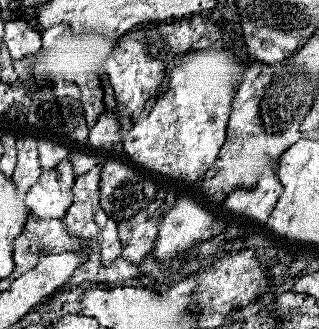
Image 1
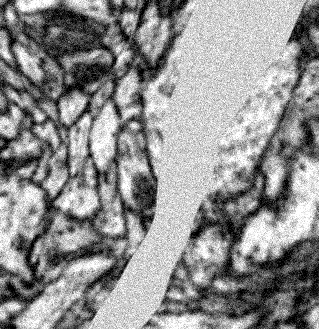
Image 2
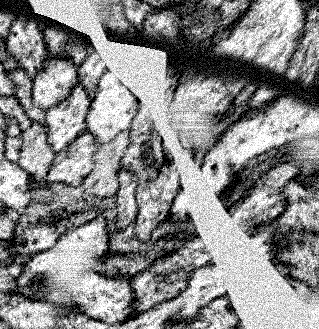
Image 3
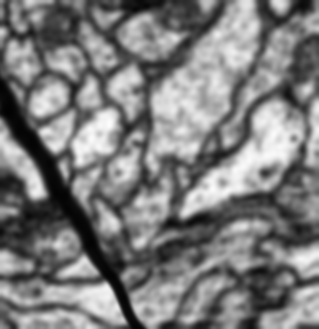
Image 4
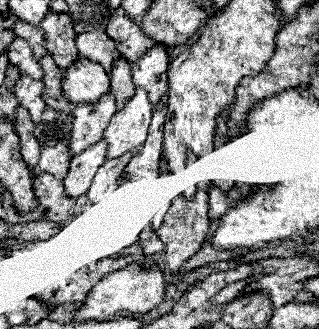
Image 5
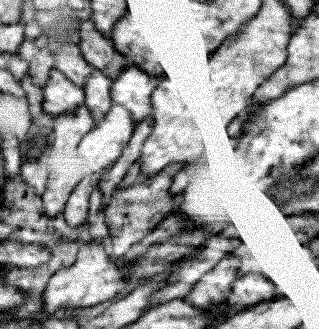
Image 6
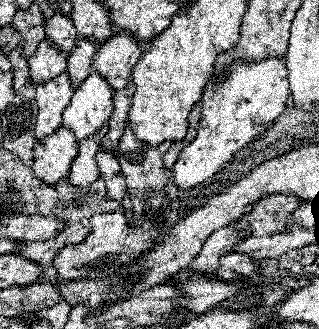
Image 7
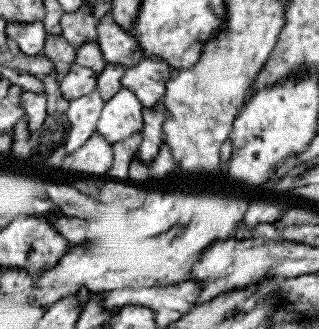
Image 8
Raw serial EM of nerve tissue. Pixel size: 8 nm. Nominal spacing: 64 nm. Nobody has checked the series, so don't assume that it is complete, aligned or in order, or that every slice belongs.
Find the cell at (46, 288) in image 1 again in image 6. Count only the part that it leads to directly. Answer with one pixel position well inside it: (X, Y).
(94, 277)

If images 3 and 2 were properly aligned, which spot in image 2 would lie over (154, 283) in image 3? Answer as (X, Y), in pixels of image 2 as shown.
(224, 327)

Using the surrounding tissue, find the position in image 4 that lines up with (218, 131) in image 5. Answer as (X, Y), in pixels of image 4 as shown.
(210, 140)

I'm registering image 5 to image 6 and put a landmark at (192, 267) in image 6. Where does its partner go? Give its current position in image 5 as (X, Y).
(230, 287)

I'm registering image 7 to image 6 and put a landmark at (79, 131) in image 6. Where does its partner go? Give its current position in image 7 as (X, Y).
(59, 103)

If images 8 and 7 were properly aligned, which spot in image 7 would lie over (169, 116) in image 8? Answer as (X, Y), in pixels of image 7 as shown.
(136, 89)

